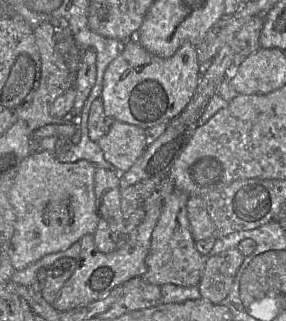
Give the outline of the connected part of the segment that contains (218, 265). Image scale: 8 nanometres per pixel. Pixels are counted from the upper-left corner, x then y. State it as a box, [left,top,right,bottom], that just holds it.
[198,248,244,304]

